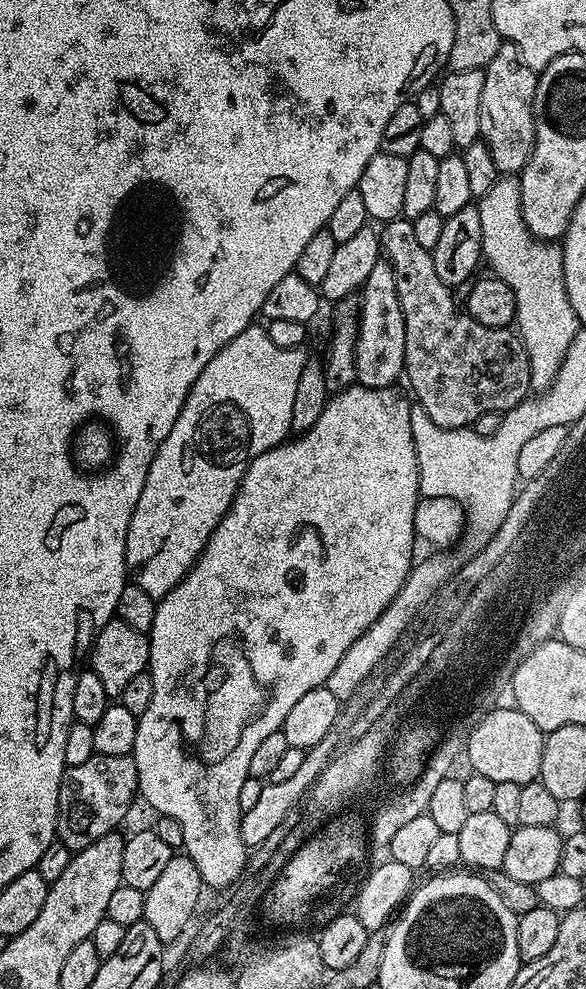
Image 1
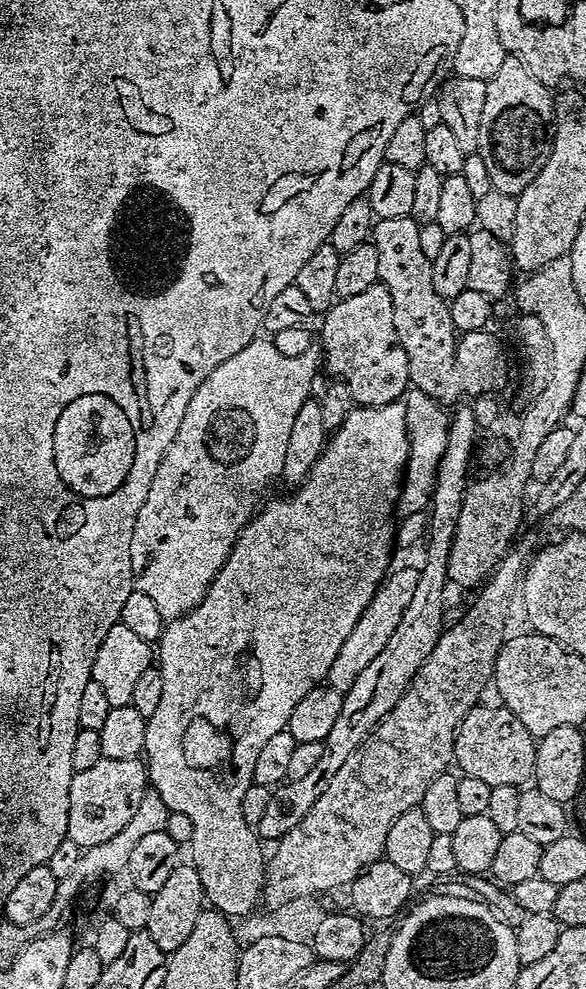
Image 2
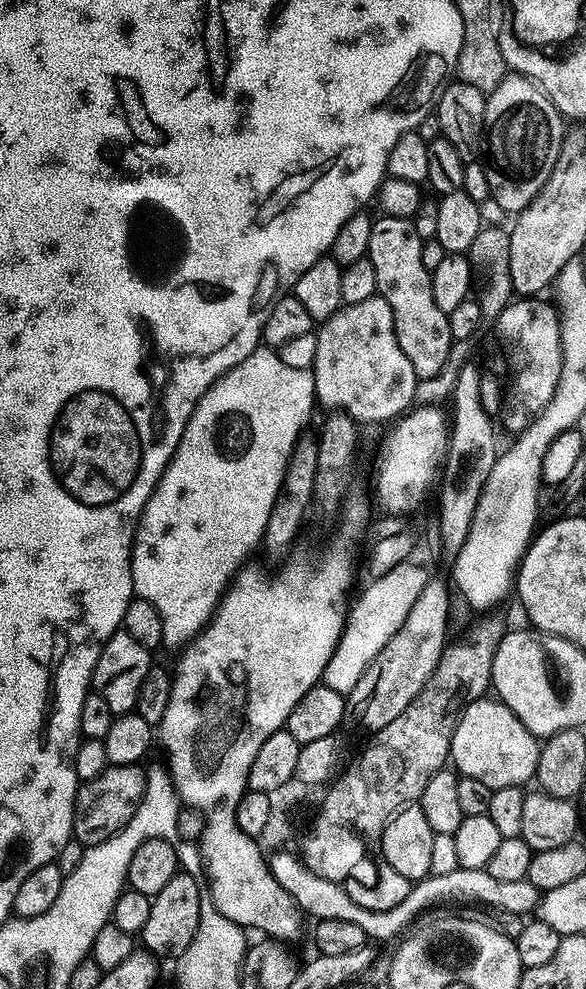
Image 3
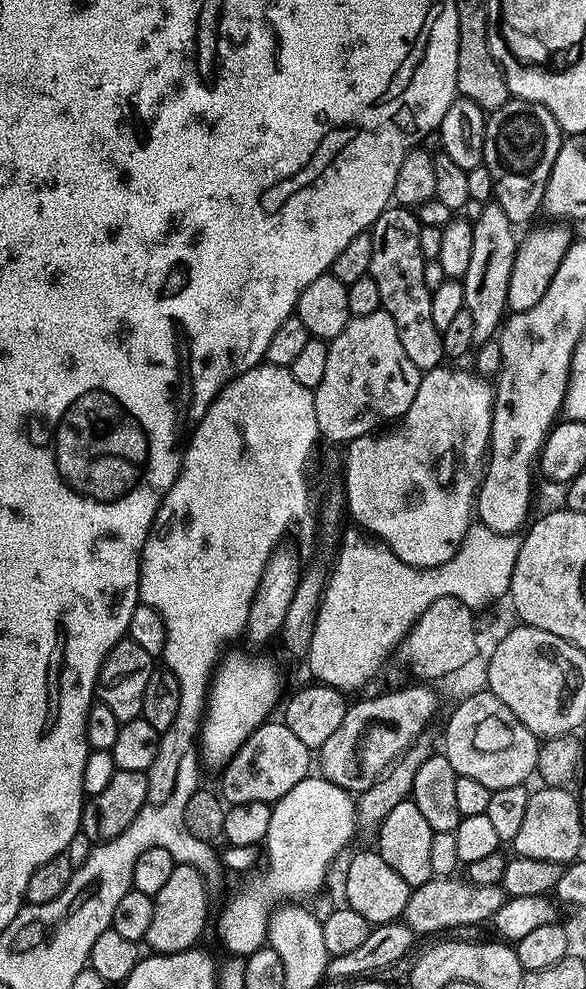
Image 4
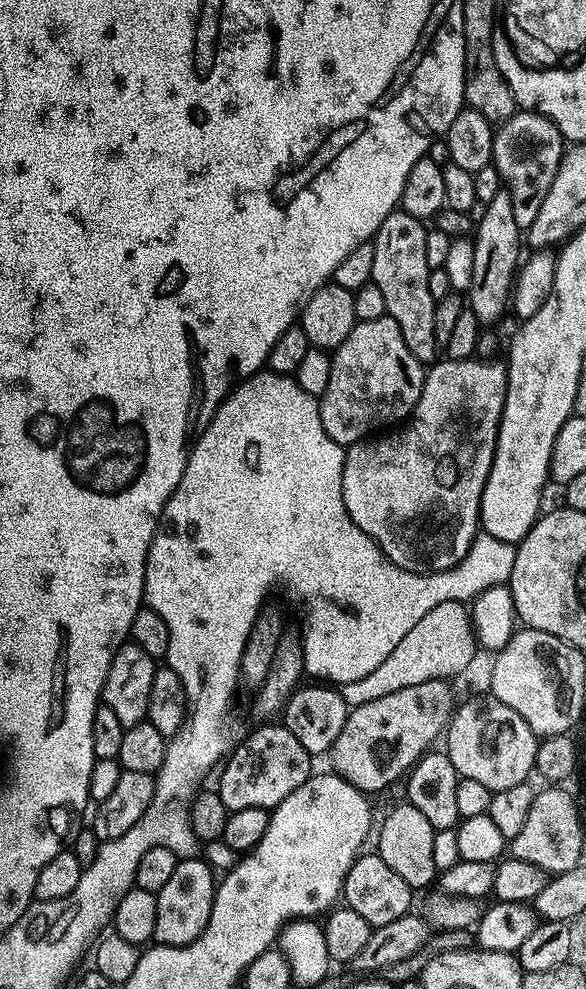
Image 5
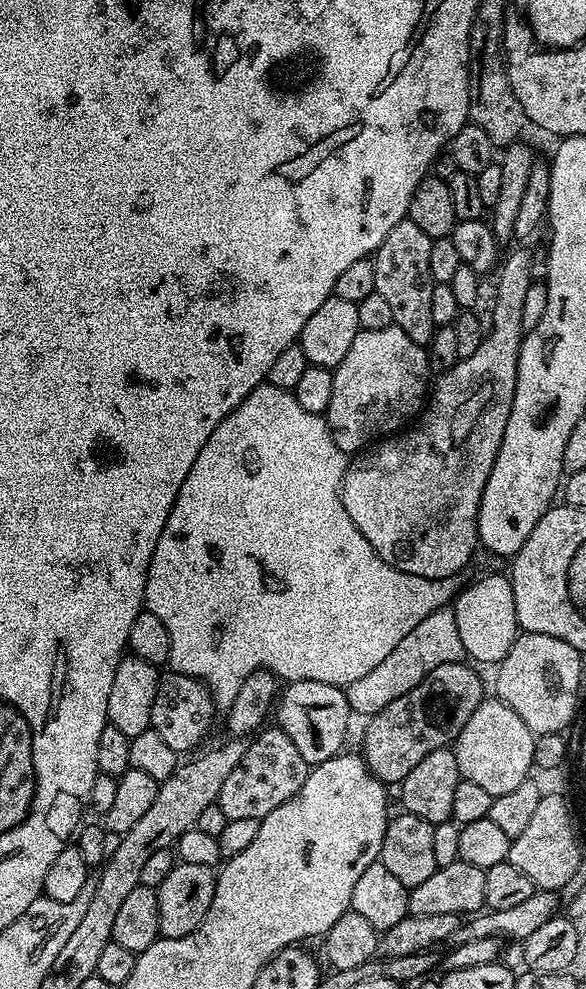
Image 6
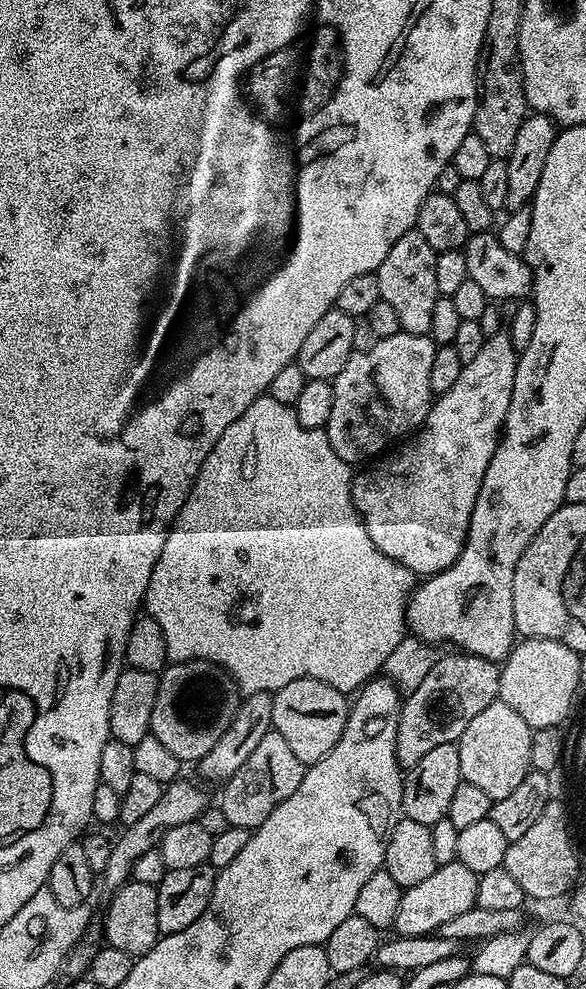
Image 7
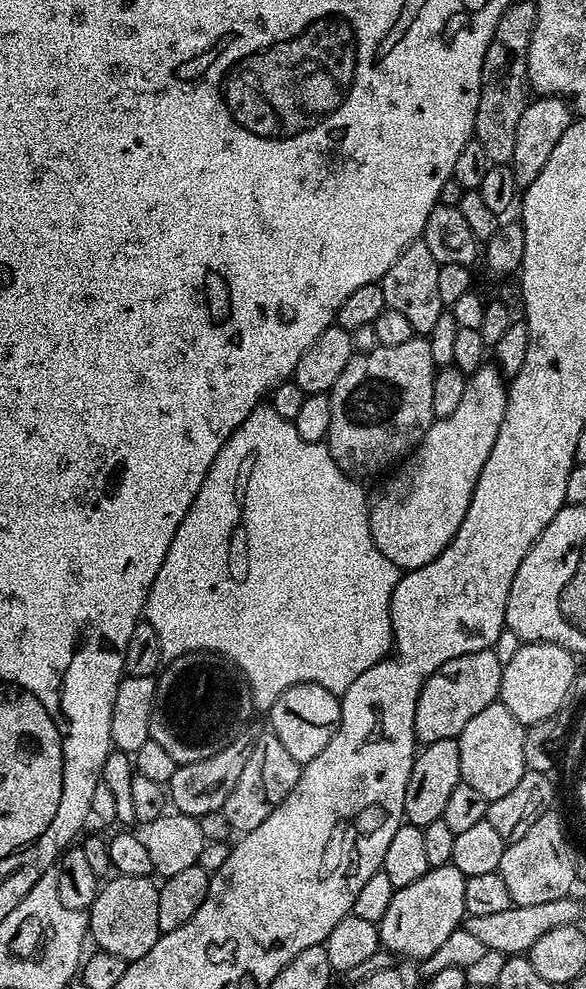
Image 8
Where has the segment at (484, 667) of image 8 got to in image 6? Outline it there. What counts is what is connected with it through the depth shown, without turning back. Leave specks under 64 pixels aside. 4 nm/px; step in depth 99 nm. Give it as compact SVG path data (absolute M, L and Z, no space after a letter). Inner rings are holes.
M464 662L438 666L436 670L431 670L426 676L425 680L420 684L414 686L408 694L402 695L400 698L395 698L389 705L385 706L379 713L371 717L367 721L368 729L364 732L364 749L363 755L366 757L368 766L371 768L372 773L376 775L381 782L386 786L399 785L406 778L406 774L410 774L410 770L414 770L414 766L418 766L418 762L422 762L422 758L426 758L426 754L430 754L439 748L447 748L460 736L462 726L466 726L466 722L470 722L470 714L474 714L474 710L478 710L480 701L485 699L486 692L484 692L484 684L480 681L480 676L475 672L475 667L467 668Z

